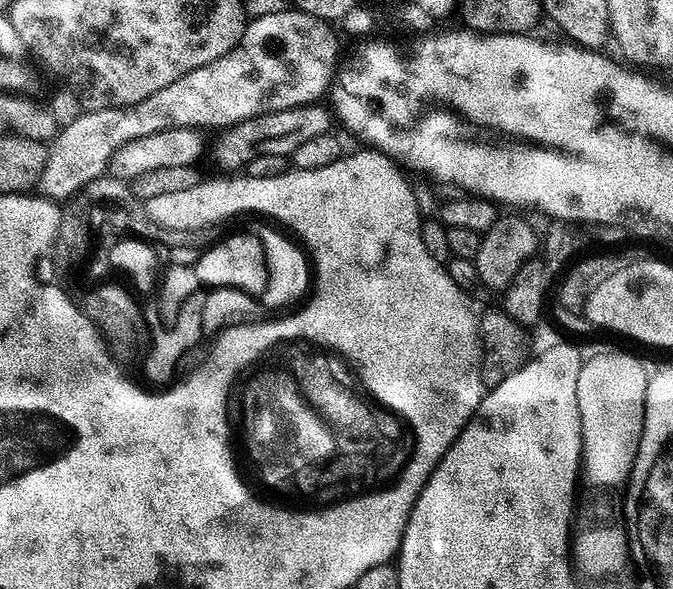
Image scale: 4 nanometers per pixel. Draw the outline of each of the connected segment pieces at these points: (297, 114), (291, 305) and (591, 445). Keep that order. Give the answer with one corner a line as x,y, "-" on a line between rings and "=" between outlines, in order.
323,103
303,104
300,108
287,108
277,112
261,112
260,115
231,124
223,129
216,140
216,145
211,145
210,156
221,168
221,173
236,174
246,167
254,158
262,154
282,154
291,157
298,150
302,142
309,141
314,135
326,135
334,124
334,116
=
287,220
276,224
274,228
266,228
264,234
266,244
266,290
260,296
244,296
256,308
258,316
254,316
254,329
269,329
271,324
281,322
289,325
297,321
306,308
312,308
318,295
318,262
312,260
312,250
308,248
308,240
293,228
=
596,352
592,357
585,359
580,365
578,374
578,414
580,415
580,446
582,449
582,476
589,480
596,488
616,488
625,483
632,475
632,467
640,449
640,439
644,433
644,403
646,402
646,386
648,385
649,369
644,369
644,364
636,356
628,352

